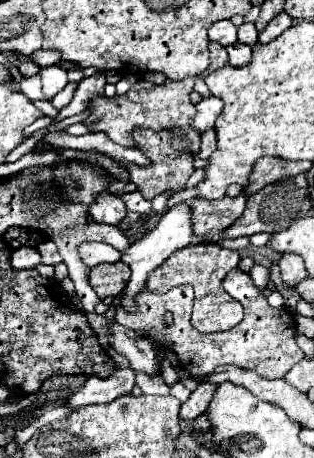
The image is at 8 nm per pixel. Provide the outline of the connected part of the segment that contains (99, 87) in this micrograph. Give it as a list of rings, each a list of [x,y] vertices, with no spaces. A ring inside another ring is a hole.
[[[95,72],[93,76],[89,78],[83,78],[75,90],[75,96],[71,100],[69,106],[61,108],[61,120],[67,118],[67,116],[75,116],[79,112],[83,112],[87,108],[87,104],[91,102],[93,96],[97,94],[103,94],[105,92],[105,74],[103,72]]]

